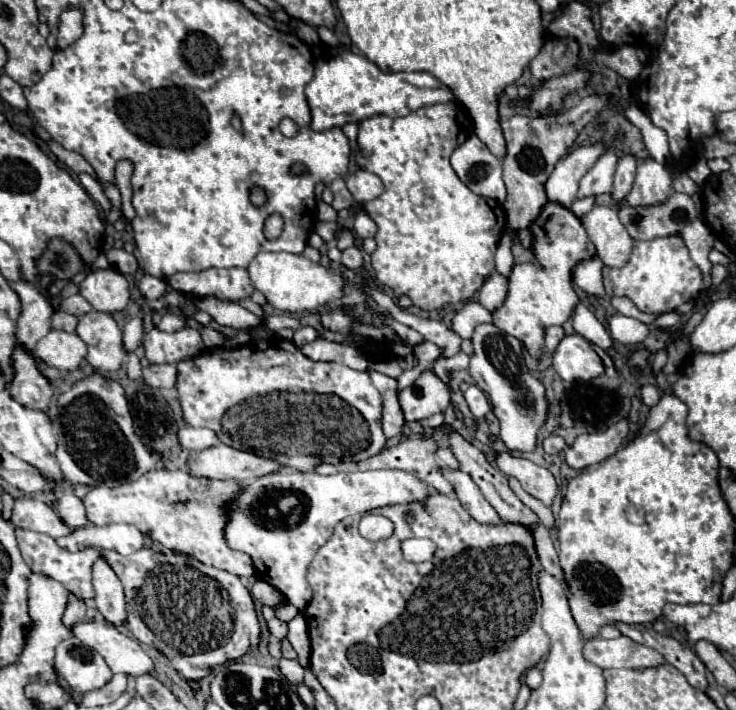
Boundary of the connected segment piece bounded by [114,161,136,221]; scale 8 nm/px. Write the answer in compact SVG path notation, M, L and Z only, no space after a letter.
M118 161L116 169L114 169L114 179L116 179L116 187L122 193L122 211L124 217L128 221L132 221L136 217L136 211L132 207L132 185L130 185L130 177L132 177L132 163L130 161Z

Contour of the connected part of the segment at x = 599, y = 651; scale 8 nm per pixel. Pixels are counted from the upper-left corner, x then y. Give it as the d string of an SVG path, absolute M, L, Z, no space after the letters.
M628 637L620 639L590 639L584 643L584 657L598 665L600 669L646 669L646 667L660 667L666 659L646 645L634 643Z

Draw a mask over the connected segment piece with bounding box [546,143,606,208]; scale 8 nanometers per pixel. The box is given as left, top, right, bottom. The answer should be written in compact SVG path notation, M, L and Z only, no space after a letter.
M598 143L598 145L590 145L590 147L578 147L574 151L570 151L564 159L560 159L556 163L556 169L552 171L552 175L546 181L548 201L554 201L554 203L560 203L560 205L570 208L574 199L577 199L578 181L596 163L596 159L598 159L598 155L602 155L602 151L606 151L606 145Z

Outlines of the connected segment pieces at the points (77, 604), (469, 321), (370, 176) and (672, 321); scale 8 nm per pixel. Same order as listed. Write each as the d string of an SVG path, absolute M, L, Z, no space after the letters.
M70 595L68 605L66 605L66 611L64 611L64 617L62 617L62 623L64 623L66 627L72 627L72 625L84 621L84 615L86 615L86 605L84 605L84 601L80 601L80 599L76 599L74 595Z
M468 301L464 305L464 309L460 309L452 321L452 329L462 337L462 339L470 339L474 329L482 323L492 323L492 313L486 311L480 303L476 301Z
M358 169L356 173L350 173L344 181L346 181L346 187L352 193L352 197L354 197L356 203L372 201L378 195L382 195L382 191L384 191L382 181L374 173L370 173L370 171Z
M670 311L670 313L660 315L660 317L654 321L654 325L656 325L656 327L668 327L668 329L672 329L672 327L678 327L680 321L682 321L682 317L680 317L678 313Z

